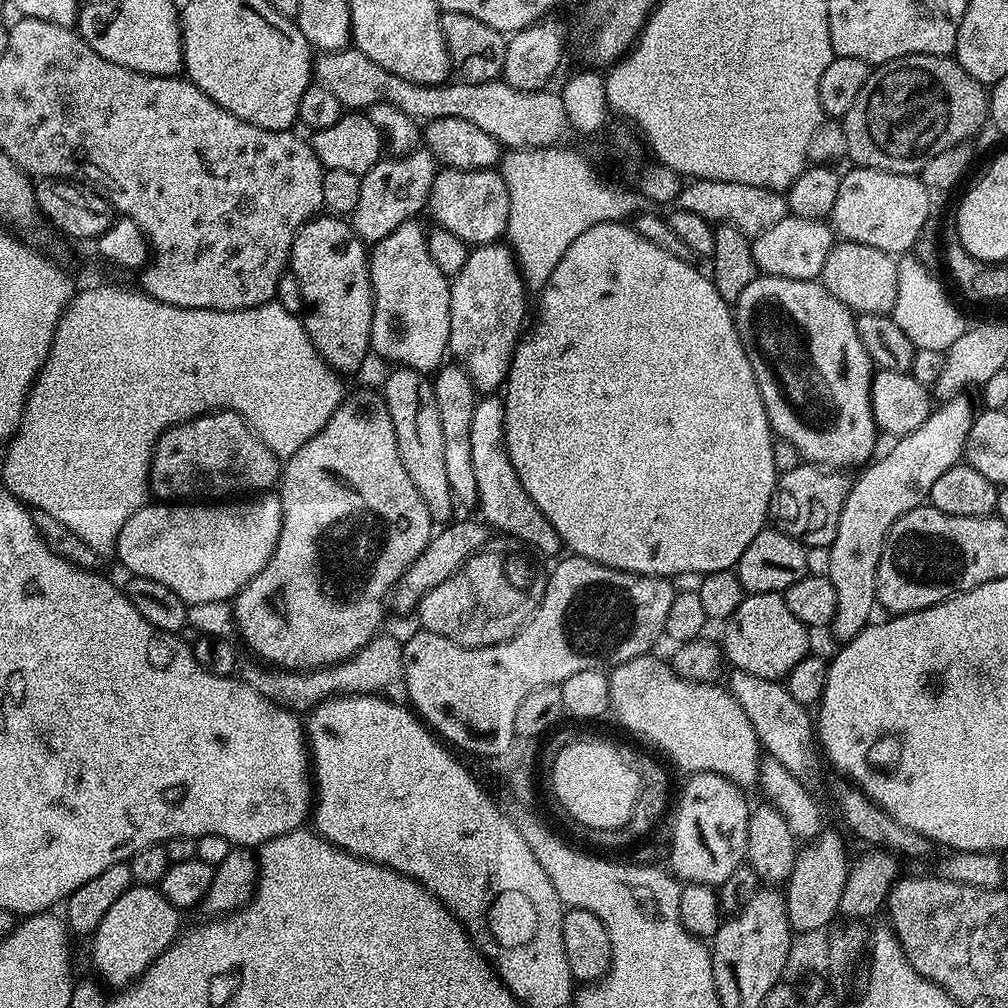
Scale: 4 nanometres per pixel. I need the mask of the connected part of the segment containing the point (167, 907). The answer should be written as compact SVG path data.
M134 886L126 890L126 894L122 894L122 898L118 898L110 910L106 910L106 918L98 922L90 936L92 964L100 971L99 979L112 990L134 983L180 935L180 916L181 909L163 899L159 887Z

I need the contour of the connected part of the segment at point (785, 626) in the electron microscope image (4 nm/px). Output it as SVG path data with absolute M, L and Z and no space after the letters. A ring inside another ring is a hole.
M753 592L745 595L743 602L734 610L734 614L723 625L724 640L722 639L722 652L732 663L731 667L738 672L745 672L754 678L783 681L802 662L804 656L809 655L808 636L810 630L794 614L790 614L790 606L786 606L783 595L779 592Z

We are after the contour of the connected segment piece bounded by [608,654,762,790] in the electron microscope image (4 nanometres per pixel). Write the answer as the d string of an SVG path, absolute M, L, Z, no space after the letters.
M649 654L611 669L608 676L608 703L611 715L620 719L622 727L657 744L678 767L685 768L685 773L713 772L742 789L757 787L762 759L760 740L754 734L754 726L750 726L750 718L746 718L746 710L738 706L727 687L716 682L703 684L682 678L674 671L671 663L664 661L663 664L656 654Z

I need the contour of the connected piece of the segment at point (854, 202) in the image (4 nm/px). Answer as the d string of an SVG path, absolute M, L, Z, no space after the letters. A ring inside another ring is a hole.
M859 166L849 167L849 172L846 171L840 177L840 185L838 186L838 199L834 202L834 210L830 217L831 227L834 229L835 235L840 240L849 240L850 242L862 242L866 246L874 246L874 250L882 250L893 254L907 253L915 244L915 239L922 231L922 226L926 220L933 215L932 200L930 190L921 182L919 175L909 174L907 172L887 172L886 170L874 170L873 168L861 168Z

